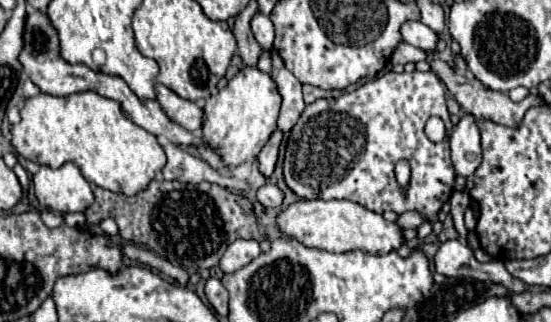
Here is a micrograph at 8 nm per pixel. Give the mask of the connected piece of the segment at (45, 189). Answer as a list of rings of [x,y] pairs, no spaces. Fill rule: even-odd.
[[[65,163],[59,169],[41,167],[33,175],[33,187],[41,207],[57,213],[85,211],[93,203],[93,191],[75,163]]]

